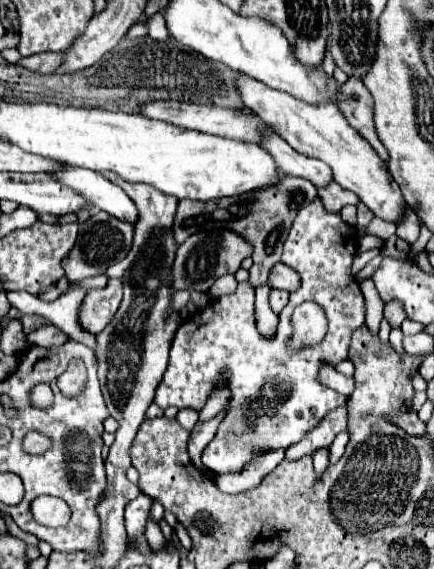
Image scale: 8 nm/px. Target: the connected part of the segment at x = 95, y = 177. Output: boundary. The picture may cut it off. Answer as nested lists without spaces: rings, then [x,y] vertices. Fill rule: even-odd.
[[[66,166],[62,168],[62,172],[52,172],[50,176],[54,176],[54,180],[58,180],[60,184],[66,184],[68,188],[74,188],[74,192],[88,200],[96,212],[104,210],[110,216],[116,216],[124,222],[130,224],[136,222],[138,210],[134,202],[126,196],[126,192],[118,184],[104,180],[100,172]]]

